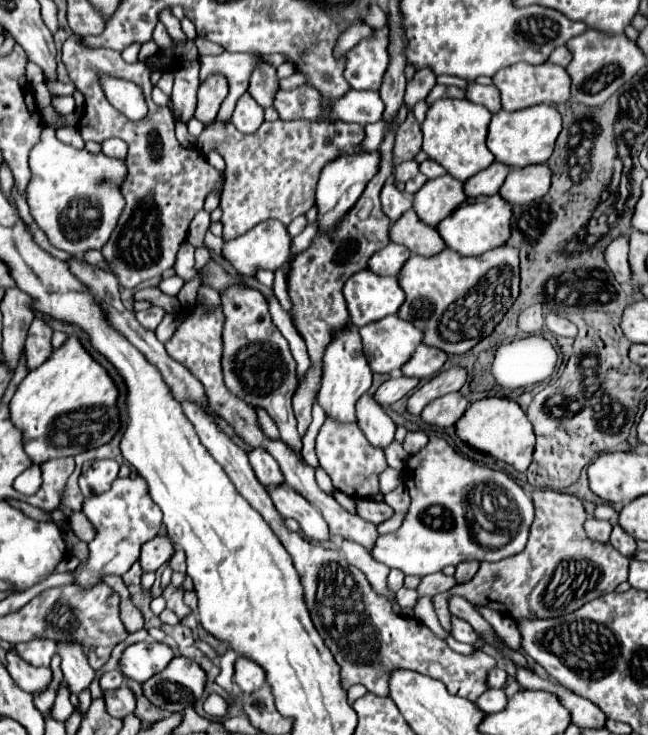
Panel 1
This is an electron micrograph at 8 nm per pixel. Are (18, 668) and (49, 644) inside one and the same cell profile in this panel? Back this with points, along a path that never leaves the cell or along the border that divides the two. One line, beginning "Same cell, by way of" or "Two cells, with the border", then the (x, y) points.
Two cells, with the border (15, 646), (16, 650), (18, 651), (18, 654), (23, 659), (25, 659), (25, 661), (32, 663), (35, 667), (50, 667)

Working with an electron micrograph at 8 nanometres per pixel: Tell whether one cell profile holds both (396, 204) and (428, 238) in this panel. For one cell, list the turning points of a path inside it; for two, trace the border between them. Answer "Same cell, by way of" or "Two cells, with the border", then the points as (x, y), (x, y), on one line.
Two cells, with the border (392, 224), (396, 223), (409, 209), (412, 208)

